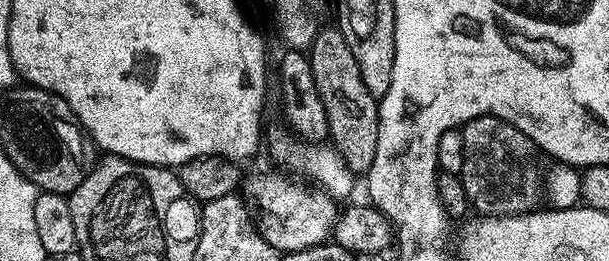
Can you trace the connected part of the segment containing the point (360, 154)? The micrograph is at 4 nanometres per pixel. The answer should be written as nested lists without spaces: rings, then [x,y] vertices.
[[[321,27],[313,38],[311,51],[307,53],[308,61],[314,74],[314,86],[318,86],[318,98],[322,98],[322,106],[326,110],[328,123],[328,140],[336,147],[338,160],[353,174],[366,174],[374,162],[374,150],[378,150],[378,118],[380,109],[377,97],[366,90],[366,82],[362,82],[362,74],[358,74],[358,62],[354,62],[354,53],[346,46],[346,38],[342,38],[339,27]]]

